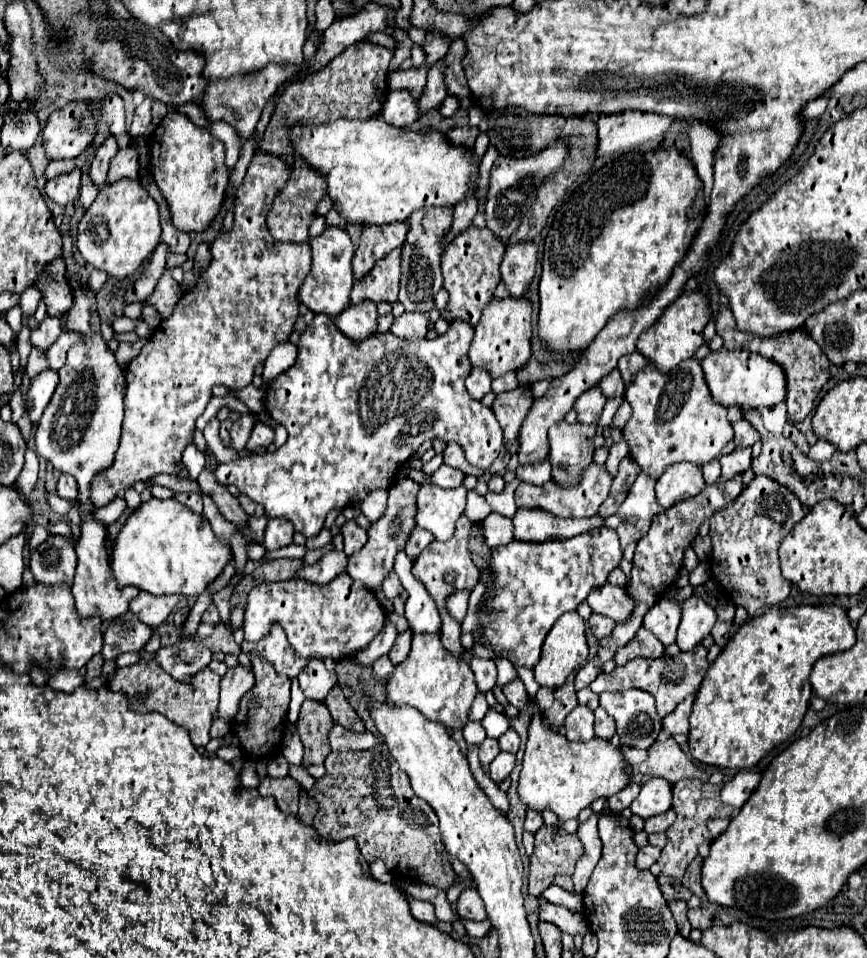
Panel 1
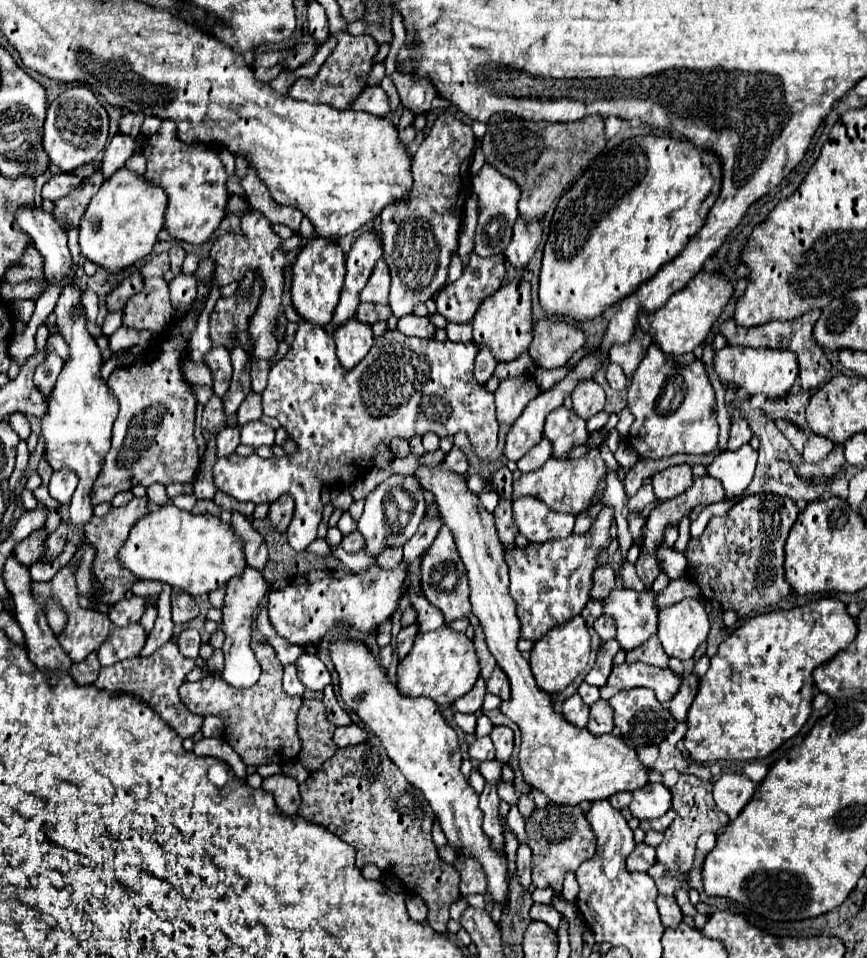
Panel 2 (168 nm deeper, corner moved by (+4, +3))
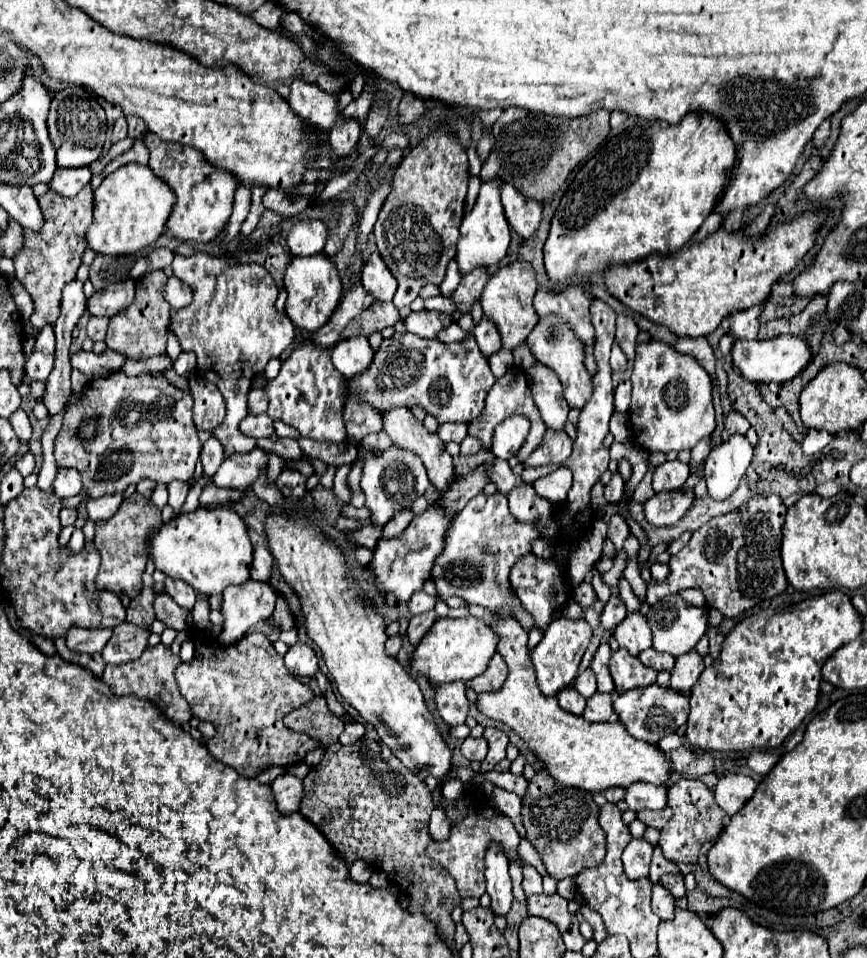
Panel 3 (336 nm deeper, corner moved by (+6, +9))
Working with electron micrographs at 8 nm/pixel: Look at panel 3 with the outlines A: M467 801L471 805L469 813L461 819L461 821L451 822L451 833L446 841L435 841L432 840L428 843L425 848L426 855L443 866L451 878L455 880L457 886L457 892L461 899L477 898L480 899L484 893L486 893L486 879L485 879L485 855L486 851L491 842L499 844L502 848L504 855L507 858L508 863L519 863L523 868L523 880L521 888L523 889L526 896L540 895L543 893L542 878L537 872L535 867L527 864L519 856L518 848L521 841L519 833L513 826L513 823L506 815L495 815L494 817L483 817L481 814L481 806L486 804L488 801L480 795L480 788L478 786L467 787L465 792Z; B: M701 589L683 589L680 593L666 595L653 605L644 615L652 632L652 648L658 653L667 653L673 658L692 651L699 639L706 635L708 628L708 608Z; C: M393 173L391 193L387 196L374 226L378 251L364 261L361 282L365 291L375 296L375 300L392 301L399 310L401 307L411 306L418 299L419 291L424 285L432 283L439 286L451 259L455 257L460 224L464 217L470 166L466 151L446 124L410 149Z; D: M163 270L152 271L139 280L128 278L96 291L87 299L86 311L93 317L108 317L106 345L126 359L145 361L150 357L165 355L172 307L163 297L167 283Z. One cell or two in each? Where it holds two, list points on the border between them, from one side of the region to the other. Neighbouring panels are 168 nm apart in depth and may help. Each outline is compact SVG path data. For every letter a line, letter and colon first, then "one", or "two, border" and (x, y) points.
A: one
B: two, border (677, 593), (688, 602), (696, 606), (705, 607)
C: two, border (378, 251), (382, 261), (397, 281), (397, 287), (392, 300)
D: two, border (136, 280), (132, 301), (124, 309), (109, 318)

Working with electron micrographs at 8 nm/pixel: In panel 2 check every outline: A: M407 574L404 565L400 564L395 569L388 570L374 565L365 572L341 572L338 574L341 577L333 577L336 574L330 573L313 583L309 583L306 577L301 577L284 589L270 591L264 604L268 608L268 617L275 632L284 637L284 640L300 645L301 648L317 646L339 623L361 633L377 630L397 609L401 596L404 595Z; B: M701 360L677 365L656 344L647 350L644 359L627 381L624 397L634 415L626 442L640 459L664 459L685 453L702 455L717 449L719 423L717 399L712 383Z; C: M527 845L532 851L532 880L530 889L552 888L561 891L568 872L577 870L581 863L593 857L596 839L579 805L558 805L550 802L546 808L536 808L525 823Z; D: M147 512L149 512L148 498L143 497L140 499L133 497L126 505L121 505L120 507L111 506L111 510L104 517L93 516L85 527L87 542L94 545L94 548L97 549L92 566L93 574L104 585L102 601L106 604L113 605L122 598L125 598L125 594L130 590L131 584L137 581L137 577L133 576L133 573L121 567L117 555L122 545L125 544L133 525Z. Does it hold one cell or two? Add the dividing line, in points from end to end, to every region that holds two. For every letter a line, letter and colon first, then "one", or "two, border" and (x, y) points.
A: one
B: one
C: one
D: one

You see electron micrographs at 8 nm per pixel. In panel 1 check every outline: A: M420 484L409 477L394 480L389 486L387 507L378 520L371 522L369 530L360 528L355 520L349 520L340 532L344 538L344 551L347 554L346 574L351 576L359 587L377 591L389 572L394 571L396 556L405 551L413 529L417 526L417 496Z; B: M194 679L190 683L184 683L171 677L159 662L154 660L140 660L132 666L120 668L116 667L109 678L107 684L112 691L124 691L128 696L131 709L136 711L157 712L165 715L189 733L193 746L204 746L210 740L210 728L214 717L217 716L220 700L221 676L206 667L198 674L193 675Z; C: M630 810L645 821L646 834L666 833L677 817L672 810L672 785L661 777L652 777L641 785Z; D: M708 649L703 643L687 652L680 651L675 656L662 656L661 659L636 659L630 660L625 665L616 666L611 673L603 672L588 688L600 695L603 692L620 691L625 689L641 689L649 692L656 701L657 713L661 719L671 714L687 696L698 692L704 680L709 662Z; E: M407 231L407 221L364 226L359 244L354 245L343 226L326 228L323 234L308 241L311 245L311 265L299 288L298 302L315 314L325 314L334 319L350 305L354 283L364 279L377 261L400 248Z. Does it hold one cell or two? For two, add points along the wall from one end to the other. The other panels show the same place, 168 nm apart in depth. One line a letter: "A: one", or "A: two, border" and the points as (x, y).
A: two, border (366, 531), (367, 538), (364, 544), (356, 551), (347, 555)
B: one
C: two, border (671, 809), (652, 815), (644, 820)
D: one
E: two, border (356, 245), (351, 259), (352, 276), (355, 281)

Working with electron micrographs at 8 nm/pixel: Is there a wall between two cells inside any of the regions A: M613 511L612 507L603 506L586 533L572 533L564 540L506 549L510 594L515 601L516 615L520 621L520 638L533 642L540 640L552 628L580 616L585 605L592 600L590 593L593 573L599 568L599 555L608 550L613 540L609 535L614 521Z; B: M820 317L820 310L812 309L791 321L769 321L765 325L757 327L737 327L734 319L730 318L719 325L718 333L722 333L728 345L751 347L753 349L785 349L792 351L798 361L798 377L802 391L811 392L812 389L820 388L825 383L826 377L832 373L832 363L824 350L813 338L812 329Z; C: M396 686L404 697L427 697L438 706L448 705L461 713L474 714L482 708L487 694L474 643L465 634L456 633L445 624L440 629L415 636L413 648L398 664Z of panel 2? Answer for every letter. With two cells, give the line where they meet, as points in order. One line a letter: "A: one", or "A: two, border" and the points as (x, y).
A: one
B: one
C: two, border (479, 673), (474, 685), (458, 698), (452, 706)

